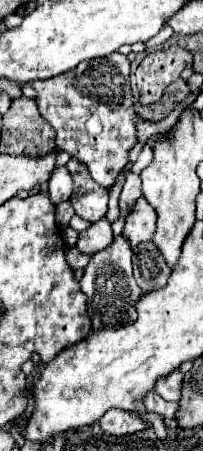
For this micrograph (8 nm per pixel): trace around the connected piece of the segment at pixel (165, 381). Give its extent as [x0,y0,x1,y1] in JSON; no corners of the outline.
[155,370,183,400]

